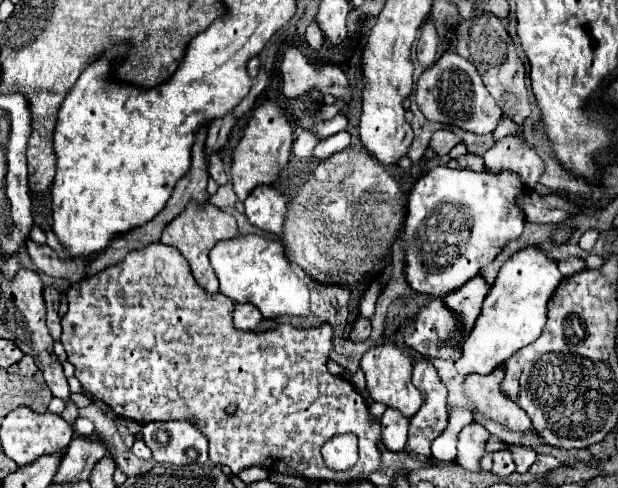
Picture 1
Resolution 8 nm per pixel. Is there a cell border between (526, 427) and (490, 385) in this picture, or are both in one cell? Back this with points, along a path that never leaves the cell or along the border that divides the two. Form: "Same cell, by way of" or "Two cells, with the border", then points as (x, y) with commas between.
Same cell, by way of (503, 405)

